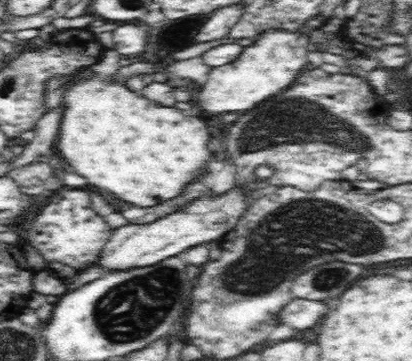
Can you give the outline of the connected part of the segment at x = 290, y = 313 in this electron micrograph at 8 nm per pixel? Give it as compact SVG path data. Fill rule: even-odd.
M293 298L292 303L284 306L284 311L280 311L278 319L282 319L284 324L290 323L294 329L308 329L326 311L328 311L328 307L324 301Z

